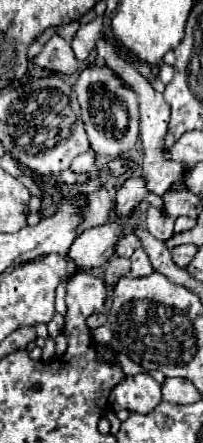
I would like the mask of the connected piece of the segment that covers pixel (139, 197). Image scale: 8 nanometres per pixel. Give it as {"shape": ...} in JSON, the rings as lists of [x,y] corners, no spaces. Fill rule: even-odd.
{"shape":[[[129,177],[117,191],[113,213],[117,217],[129,217],[139,203],[159,203],[159,197],[147,189],[145,177]]]}

